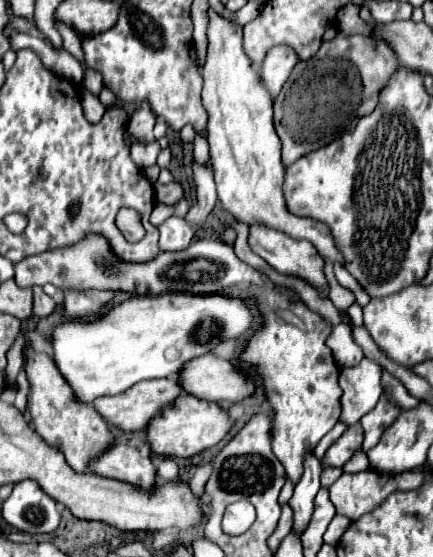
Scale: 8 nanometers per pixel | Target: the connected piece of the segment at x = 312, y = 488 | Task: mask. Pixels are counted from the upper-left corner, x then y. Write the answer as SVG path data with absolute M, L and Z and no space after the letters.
M310 452L310 456L306 456L302 480L298 480L294 494L288 502L294 510L294 528L298 532L304 532L310 522L314 510L314 496L320 490L320 472L322 472L320 460L314 456L314 452Z

